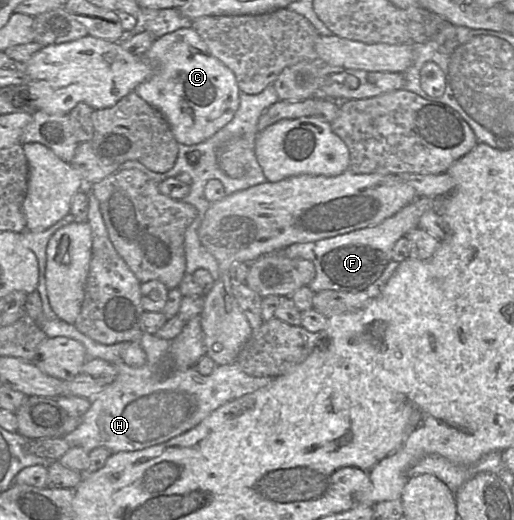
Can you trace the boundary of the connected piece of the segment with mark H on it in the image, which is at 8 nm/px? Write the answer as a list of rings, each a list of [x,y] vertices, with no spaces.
[[[142,333],[136,342],[147,354],[148,361],[143,369],[127,373],[127,376],[126,371],[117,369],[115,380],[92,399],[77,428],[63,436],[71,447],[81,447],[87,453],[105,447],[115,454],[165,443],[195,428],[222,405],[266,386],[274,378],[252,377],[236,364],[231,364],[215,366],[209,376],[202,376],[191,367],[162,379],[156,374],[157,366],[171,341]]]

